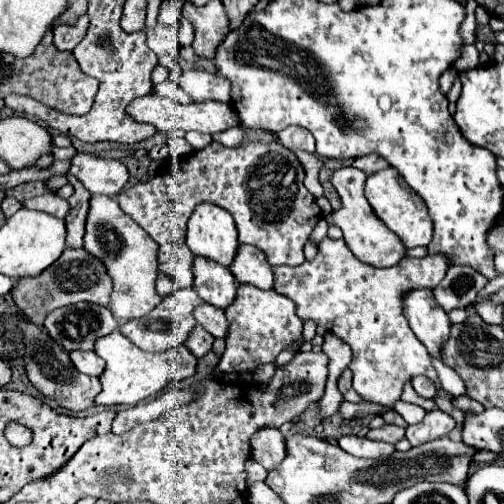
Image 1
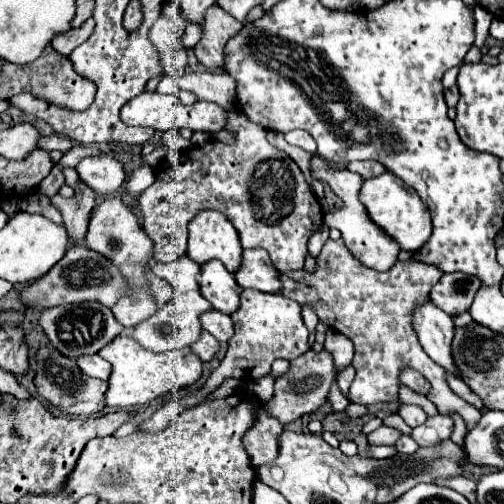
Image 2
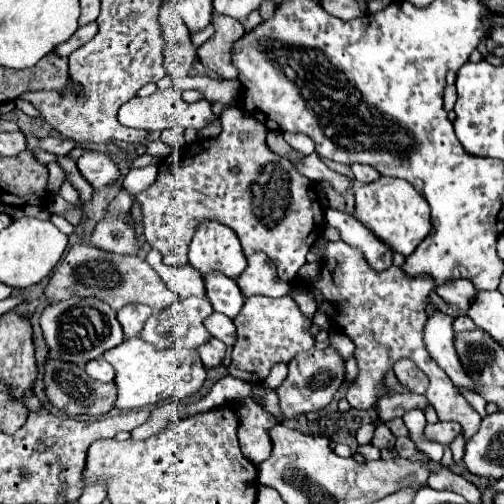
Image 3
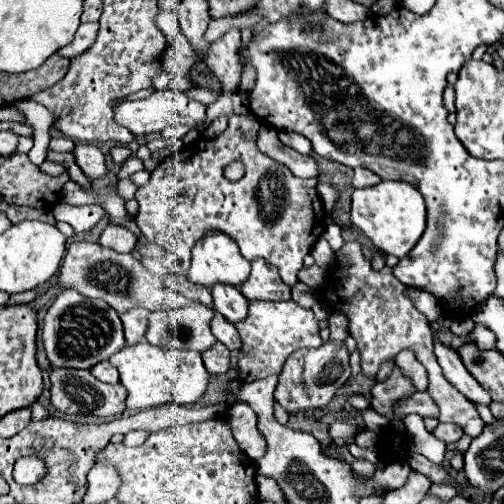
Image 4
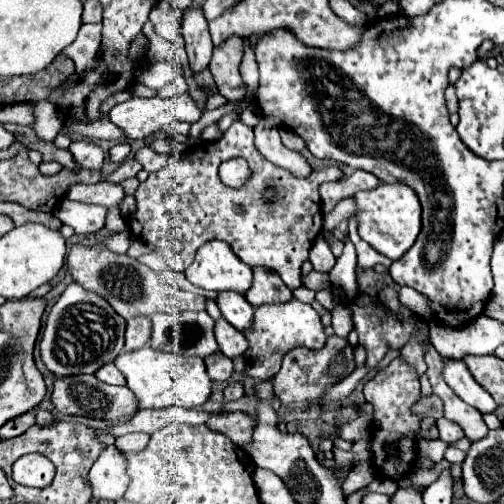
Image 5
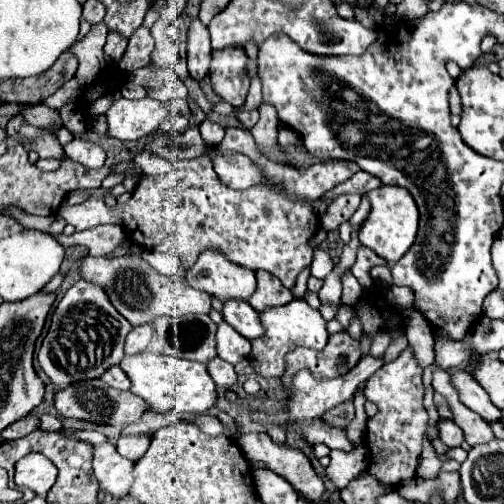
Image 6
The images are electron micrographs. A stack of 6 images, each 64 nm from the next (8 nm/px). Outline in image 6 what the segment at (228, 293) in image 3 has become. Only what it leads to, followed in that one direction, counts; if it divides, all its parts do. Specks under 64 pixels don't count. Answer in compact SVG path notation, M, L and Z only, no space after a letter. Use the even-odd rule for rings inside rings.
M230 300L228 304L224 304L222 316L238 334L242 334L248 340L256 340L256 338L264 336L264 326L260 322L260 314L242 300L240 302Z

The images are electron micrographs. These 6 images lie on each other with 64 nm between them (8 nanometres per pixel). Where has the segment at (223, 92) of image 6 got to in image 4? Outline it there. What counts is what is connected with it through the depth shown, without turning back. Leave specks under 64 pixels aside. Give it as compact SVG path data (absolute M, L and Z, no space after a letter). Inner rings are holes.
M240 30L226 32L220 40L210 44L206 66L220 80L224 92L238 92L240 86Z

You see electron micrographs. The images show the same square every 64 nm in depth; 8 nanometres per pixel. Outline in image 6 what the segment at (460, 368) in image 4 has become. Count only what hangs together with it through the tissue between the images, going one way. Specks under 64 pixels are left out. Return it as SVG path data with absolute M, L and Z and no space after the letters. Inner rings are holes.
M460 368L452 370L450 376L452 376L452 384L456 384L460 402L464 406L468 406L476 414L480 414L488 424L502 420L502 412L490 402L486 390L472 376L468 376L466 372L460 372Z

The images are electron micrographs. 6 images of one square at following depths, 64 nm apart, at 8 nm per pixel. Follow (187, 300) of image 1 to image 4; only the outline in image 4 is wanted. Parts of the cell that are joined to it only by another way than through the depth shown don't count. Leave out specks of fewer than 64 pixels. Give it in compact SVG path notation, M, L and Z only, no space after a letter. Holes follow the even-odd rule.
M204 304L172 312L152 312L146 338L154 346L162 348L184 348L204 352L216 344L210 332L210 320L214 312Z

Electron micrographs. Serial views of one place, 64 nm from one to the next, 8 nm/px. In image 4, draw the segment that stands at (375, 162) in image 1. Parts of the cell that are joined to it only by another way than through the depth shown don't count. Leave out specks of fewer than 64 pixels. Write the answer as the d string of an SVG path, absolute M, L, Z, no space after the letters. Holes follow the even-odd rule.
M356 168L350 186L352 186L352 188L368 188L368 186L374 186L374 184L378 184L378 182L380 182L380 176L376 176L372 170Z

